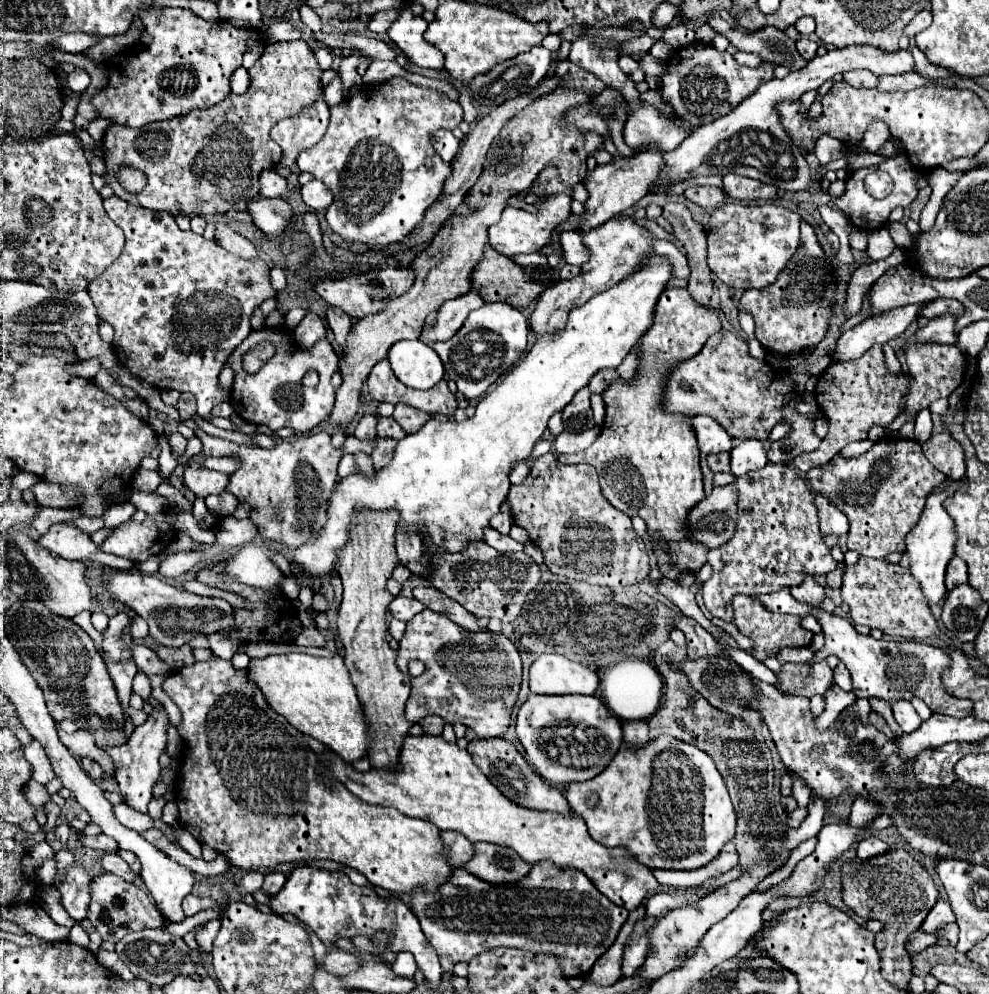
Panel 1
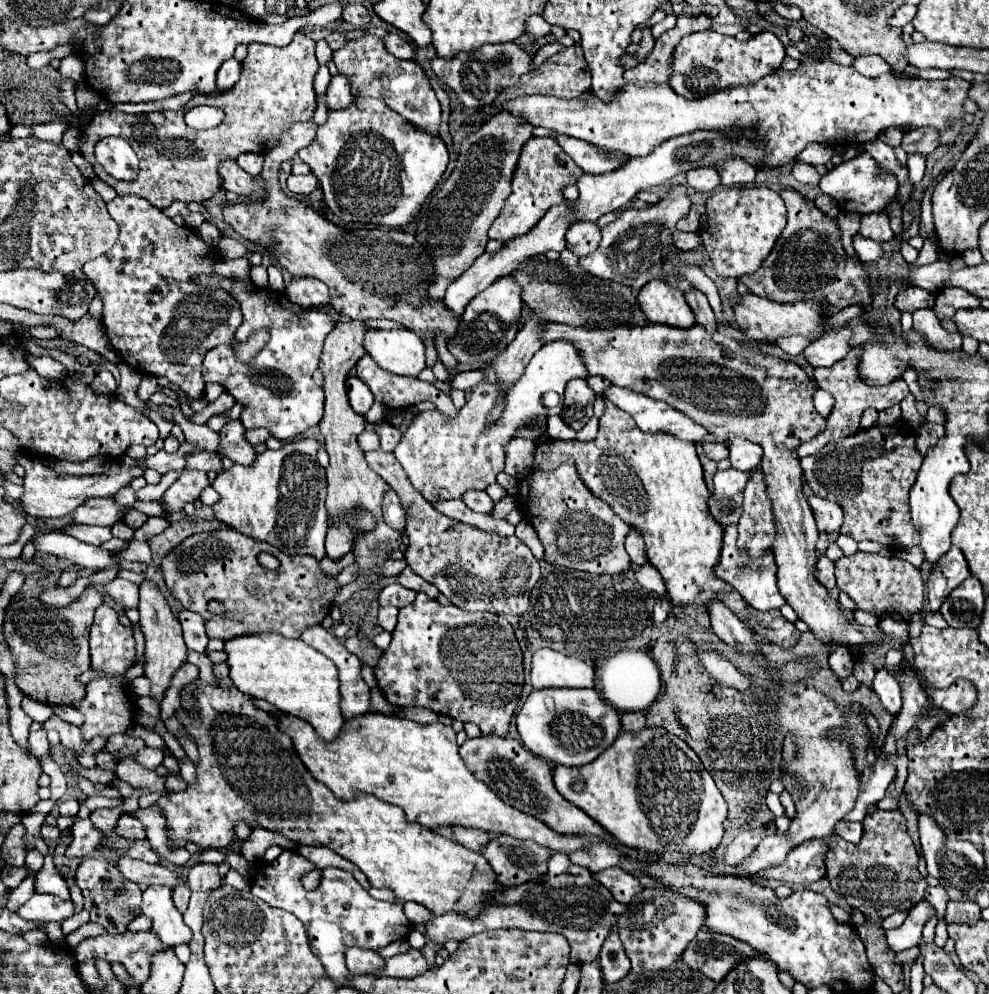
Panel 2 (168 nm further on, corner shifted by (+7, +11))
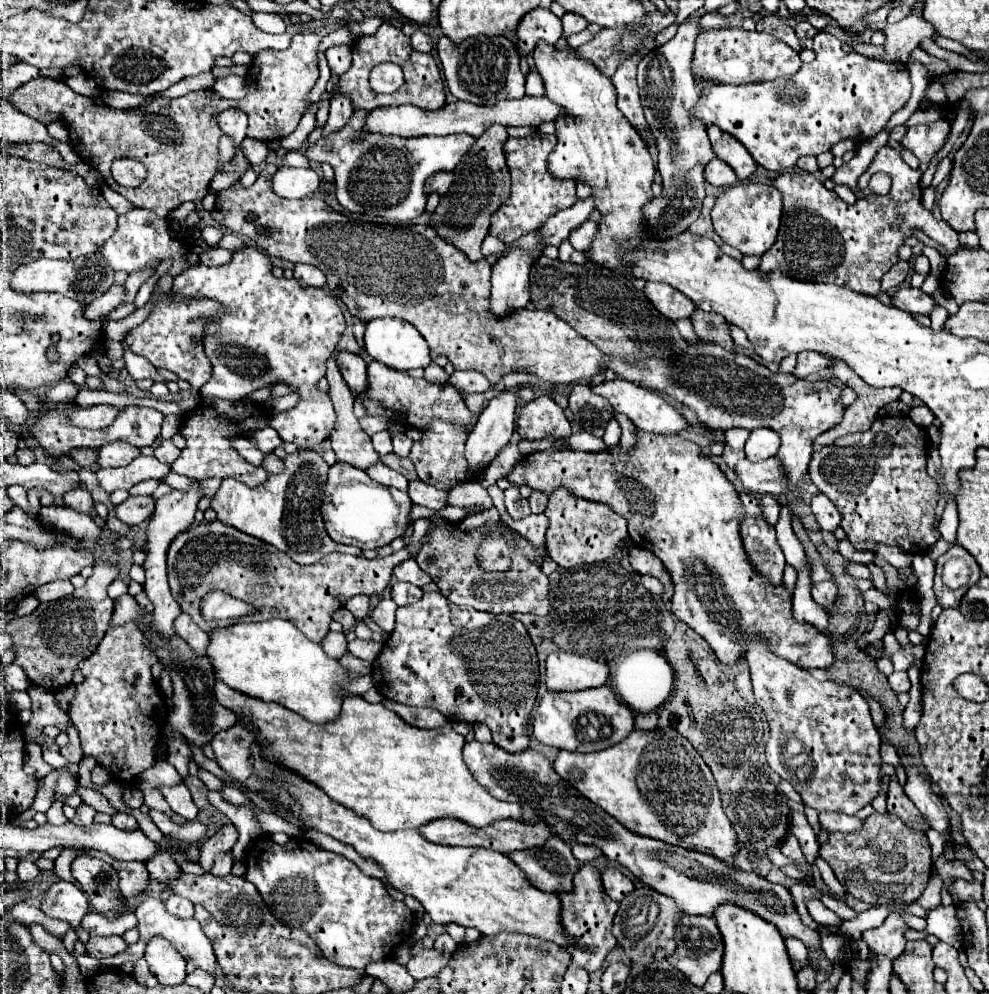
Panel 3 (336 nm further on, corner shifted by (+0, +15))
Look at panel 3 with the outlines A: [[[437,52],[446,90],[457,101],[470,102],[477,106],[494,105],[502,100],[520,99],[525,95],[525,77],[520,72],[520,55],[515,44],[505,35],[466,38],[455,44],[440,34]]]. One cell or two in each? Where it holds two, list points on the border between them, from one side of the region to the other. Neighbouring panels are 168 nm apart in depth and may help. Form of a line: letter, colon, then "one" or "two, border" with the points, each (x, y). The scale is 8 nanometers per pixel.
A: one

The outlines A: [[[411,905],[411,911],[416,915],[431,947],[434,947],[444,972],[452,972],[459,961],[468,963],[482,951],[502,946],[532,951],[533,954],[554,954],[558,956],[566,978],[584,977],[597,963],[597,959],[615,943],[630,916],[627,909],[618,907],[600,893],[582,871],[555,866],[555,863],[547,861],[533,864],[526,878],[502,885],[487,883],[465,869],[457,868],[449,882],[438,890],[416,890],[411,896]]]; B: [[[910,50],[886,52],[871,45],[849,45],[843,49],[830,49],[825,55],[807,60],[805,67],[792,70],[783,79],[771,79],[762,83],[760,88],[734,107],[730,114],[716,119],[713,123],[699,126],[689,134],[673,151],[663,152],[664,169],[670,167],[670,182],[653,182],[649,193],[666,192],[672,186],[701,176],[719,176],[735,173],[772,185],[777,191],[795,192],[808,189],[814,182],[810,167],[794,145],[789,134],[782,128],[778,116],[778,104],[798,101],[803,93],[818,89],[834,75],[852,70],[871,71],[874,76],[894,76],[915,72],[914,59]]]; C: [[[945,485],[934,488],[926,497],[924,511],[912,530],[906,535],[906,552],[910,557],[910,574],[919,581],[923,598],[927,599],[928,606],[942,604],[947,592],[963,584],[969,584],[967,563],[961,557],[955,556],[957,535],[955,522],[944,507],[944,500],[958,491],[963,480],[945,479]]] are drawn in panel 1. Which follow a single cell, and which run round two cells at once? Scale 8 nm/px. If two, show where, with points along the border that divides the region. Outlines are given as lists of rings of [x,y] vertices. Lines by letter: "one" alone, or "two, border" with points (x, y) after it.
A: one
B: one
C: two, border (955, 556), (947, 563), (944, 573), (944, 583), (947, 591)

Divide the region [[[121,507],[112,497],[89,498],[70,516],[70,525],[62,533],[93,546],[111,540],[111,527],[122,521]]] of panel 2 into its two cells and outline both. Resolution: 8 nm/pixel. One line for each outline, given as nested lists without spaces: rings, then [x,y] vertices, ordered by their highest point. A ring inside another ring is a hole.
[[[112,497],[89,498],[75,508],[70,516],[70,525],[107,525],[112,527],[117,522],[122,521],[121,510]]]
[[[69,525],[66,529],[62,530],[62,533],[69,534],[69,536],[75,537],[76,540],[86,542],[87,544],[101,546],[104,542],[113,538],[111,529],[112,528],[107,525]]]

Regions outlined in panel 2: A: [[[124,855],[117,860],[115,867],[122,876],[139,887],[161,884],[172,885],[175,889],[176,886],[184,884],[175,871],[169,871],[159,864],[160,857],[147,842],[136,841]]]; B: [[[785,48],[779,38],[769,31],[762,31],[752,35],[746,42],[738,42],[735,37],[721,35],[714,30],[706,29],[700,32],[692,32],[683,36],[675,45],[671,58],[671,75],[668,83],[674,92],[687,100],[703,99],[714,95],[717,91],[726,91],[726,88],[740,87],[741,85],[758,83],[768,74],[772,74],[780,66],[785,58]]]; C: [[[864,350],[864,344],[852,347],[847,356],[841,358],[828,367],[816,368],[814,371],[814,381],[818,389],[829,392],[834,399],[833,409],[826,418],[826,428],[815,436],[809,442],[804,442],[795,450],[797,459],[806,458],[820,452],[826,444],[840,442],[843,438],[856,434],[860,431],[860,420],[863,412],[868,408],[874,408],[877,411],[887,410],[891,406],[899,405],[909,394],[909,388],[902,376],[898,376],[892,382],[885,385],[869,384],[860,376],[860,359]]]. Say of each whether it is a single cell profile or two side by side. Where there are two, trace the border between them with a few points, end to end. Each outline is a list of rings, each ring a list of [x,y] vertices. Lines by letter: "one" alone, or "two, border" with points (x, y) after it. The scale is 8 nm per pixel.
A: two, border (127, 854), (149, 863), (158, 863)
B: one
C: one

